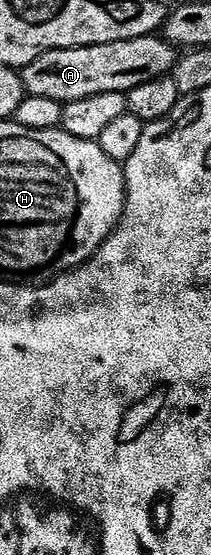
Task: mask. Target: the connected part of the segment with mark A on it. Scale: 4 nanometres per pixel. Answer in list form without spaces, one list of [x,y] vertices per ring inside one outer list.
[[[161,35],[103,43],[102,45],[88,45],[78,49],[52,49],[39,55],[39,59],[35,59],[31,64],[26,65],[21,73],[21,78],[28,96],[46,97],[62,103],[68,103],[75,99],[87,99],[91,95],[103,95],[107,91],[127,95],[135,87],[143,87],[143,83],[151,83],[151,79],[170,76],[178,56],[178,50]]]

